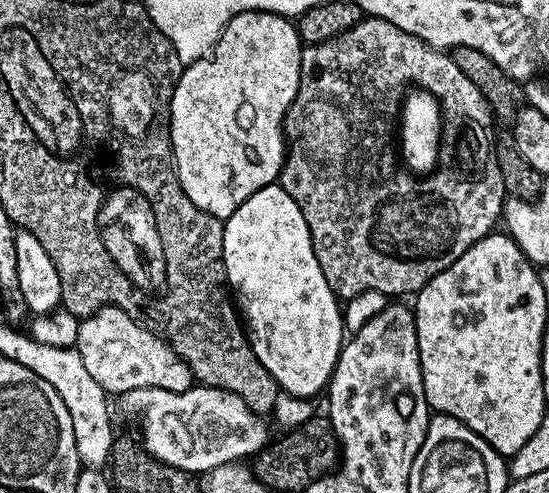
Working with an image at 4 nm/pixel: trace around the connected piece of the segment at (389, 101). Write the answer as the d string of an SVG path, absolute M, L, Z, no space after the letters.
M368 16L365 19L359 20L350 30L346 30L342 34L338 34L321 44L309 44L301 51L300 81L296 91L296 96L300 99L300 102L310 100L312 96L316 96L316 92L324 90L322 82L336 82L336 80L356 80L352 84L352 98L358 98L358 100L362 100L364 104L368 104L372 108L372 112L376 116L376 138L374 140L378 144L384 144L385 146L393 146L394 144L394 137L398 132L398 117L402 111L404 97L409 89L415 86L417 89L428 92L440 104L440 114L442 117L440 159L436 167L427 174L413 174L397 167L392 172L392 175L385 173L384 176L376 177L374 180L365 178L364 183L352 184L350 187L336 182L332 177L315 177L315 173L310 172L308 168L303 166L295 166L296 168L286 166L280 171L278 177L278 183L284 187L286 194L290 194L290 198L294 198L294 202L298 202L298 210L302 210L302 218L306 218L306 226L310 230L310 242L314 246L314 258L318 258L318 266L322 266L322 274L335 296L341 301L347 302L353 300L354 297L366 290L378 290L382 294L389 296L389 298L404 298L407 292L415 294L421 288L425 288L430 282L430 278L434 278L442 270L449 268L458 258L462 258L462 254L466 250L470 250L470 246L474 246L474 242L478 242L484 236L489 235L497 227L496 219L499 221L502 213L505 211L504 200L506 201L506 193L502 186L502 170L498 170L498 158L496 157L498 128L495 128L497 125L494 123L494 113L492 107L486 102L486 98L482 98L478 86L474 86L474 82L470 82L470 78L466 78L466 74L462 74L462 70L458 70L458 66L454 66L452 57L447 51L431 48L426 42L414 38L414 34L406 34L406 30L398 30L398 26L394 26L377 16Z

